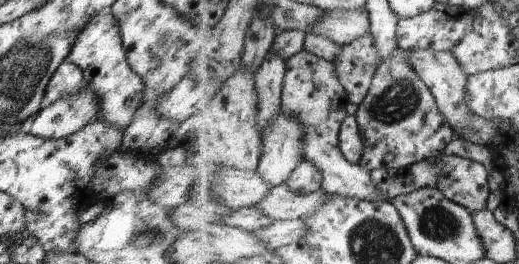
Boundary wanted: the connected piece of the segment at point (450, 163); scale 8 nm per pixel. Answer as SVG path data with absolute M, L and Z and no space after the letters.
M444 151L427 160L432 170L440 167L435 188L441 189L448 199L471 212L485 209L489 198L489 172L485 165Z

